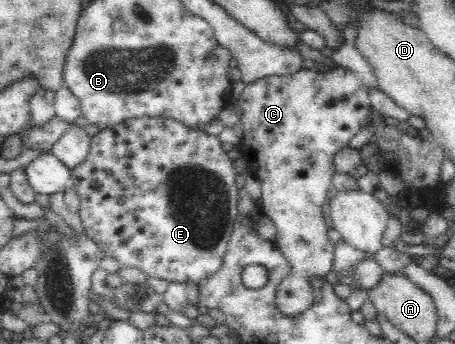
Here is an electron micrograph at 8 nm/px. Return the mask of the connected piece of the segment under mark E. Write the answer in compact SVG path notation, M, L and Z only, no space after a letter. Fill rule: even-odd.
M144 116L144 118L128 118L120 124L114 124L112 128L101 129L91 138L91 145L84 162L74 166L71 170L71 184L80 199L79 215L81 224L85 229L88 238L97 243L106 256L120 262L121 267L133 267L140 269L148 275L148 278L155 277L169 283L194 283L204 281L204 278L216 275L220 268L223 268L224 254L231 234L234 230L234 222L239 217L238 209L238 187L236 187L236 173L234 172L233 161L226 155L227 147L213 134L206 134L203 129L190 128L181 122L165 116Z

